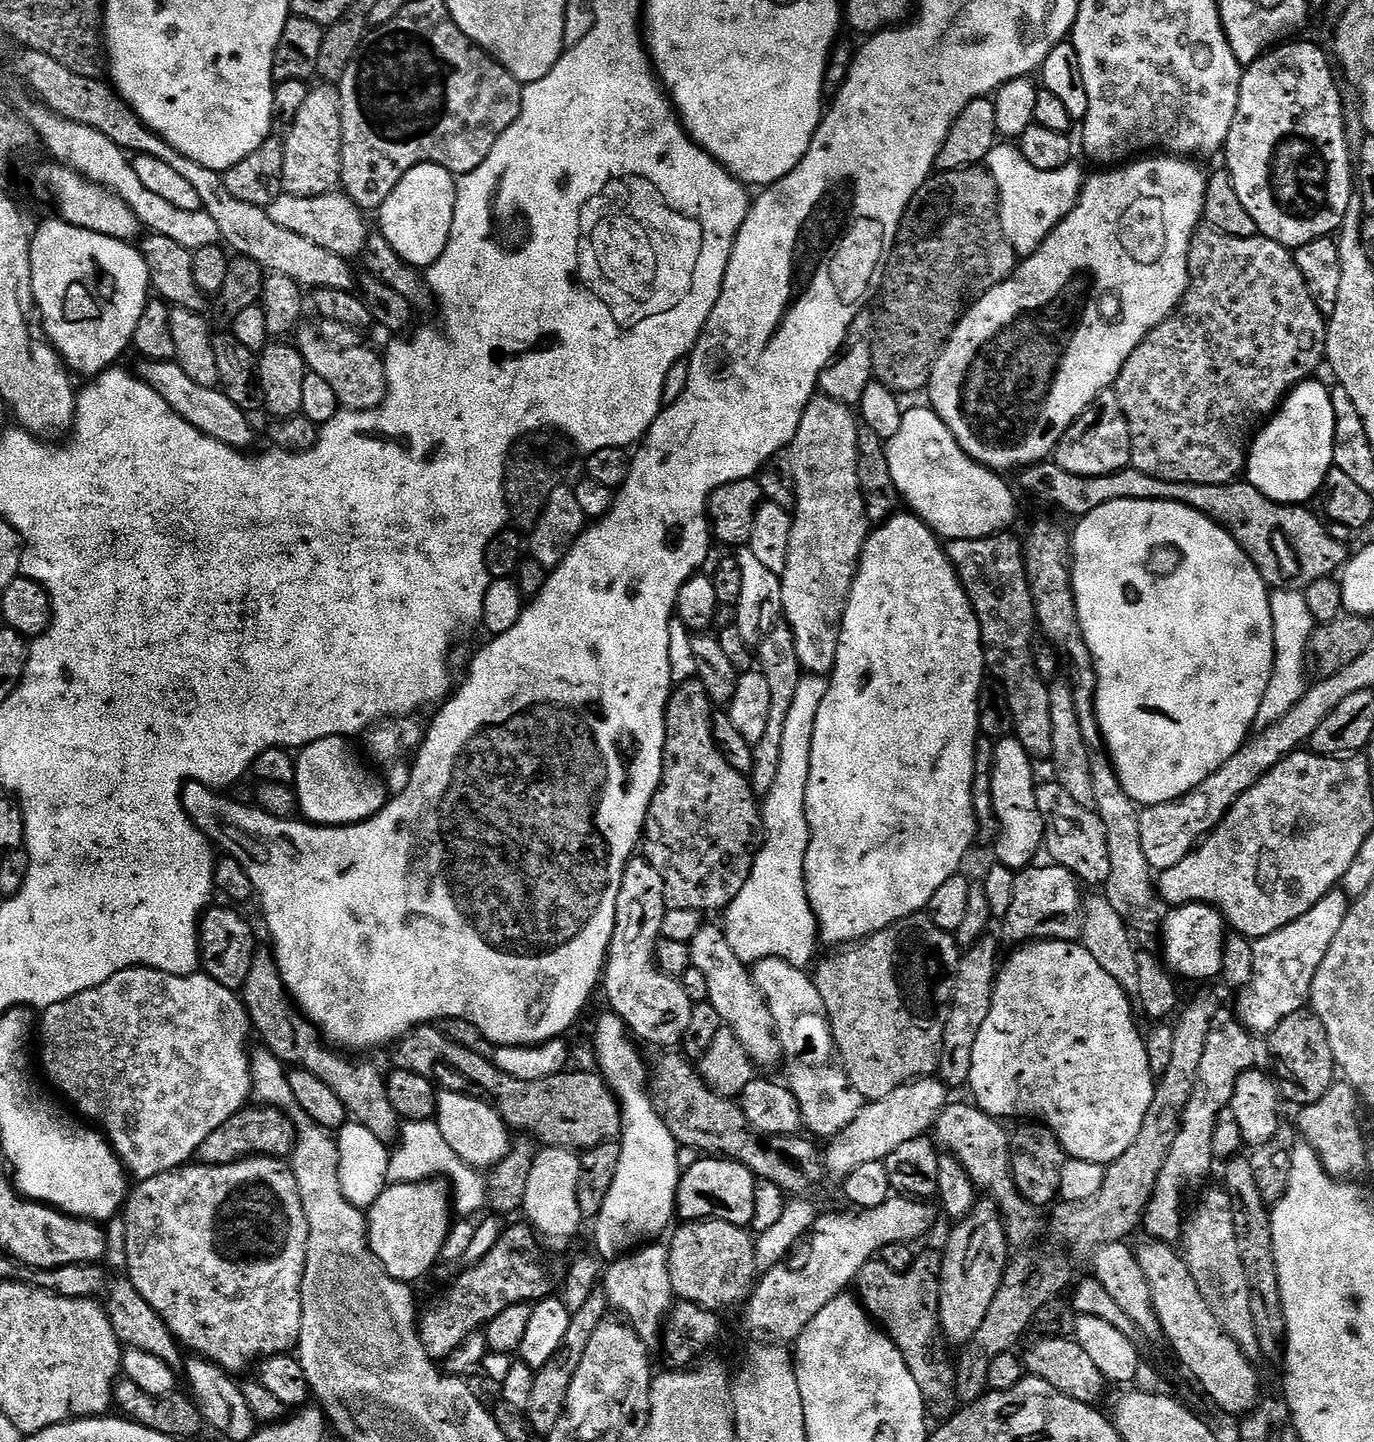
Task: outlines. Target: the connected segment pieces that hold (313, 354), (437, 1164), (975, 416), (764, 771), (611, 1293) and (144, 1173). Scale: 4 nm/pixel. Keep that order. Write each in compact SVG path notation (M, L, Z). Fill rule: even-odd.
M301 327L294 336L294 347L302 354L309 372L318 374L318 378L329 384L334 390L334 398L338 398L341 409L350 412L365 412L376 408L384 400L388 392L388 383L384 373L384 362L379 351L371 352L367 346L350 350L334 350L320 336L315 327Z
M409 1120L401 1127L398 1143L388 1157L388 1178L393 1184L447 1178L454 1197L455 1211L464 1218L471 1217L471 1212L478 1211L480 1207L483 1209L487 1201L487 1183L481 1169L471 1168L466 1161L458 1158L458 1154L450 1150L446 1138L442 1138L440 1127L432 1120Z
M1156 154L1151 158L1140 158L1135 162L1125 163L1123 166L1112 166L1107 170L1096 170L1096 172L1087 177L1084 182L1084 190L1080 194L1080 201L1074 206L1074 210L1070 210L1070 214L1066 214L1066 218L1062 218L1062 222L1058 222L1058 226L1049 234L1042 242L1042 246L1033 256L1027 257L1017 267L1008 279L1004 280L998 286L994 286L981 300L976 301L971 308L965 312L960 321L957 322L956 328L952 331L952 336L940 351L940 357L936 359L936 365L932 368L932 377L928 379L926 389L927 403L942 418L942 422L946 422L946 426L950 430L950 434L954 434L954 438L958 442L958 446L962 446L962 450L970 459L981 464L982 467L990 469L991 472L999 472L1001 474L1015 473L1017 470L1027 470L1031 464L1043 464L1055 453L1060 439L1066 434L1066 430L1070 430L1070 426L1078 419L1094 402L1094 398L1098 398L1098 394L1109 391L1115 385L1118 374L1122 370L1122 366L1126 362L1126 358L1130 358L1130 354L1134 354L1134 350L1146 338L1146 334L1150 334L1150 330L1154 330L1164 320L1167 320L1173 312L1180 306L1180 300L1184 297L1184 292L1188 288L1188 251L1190 250L1190 242L1197 228L1201 227L1202 217L1204 215L1204 195L1206 194L1206 186L1208 185L1208 176L1199 168L1197 161L1192 158L1182 156L1170 156L1167 154Z
M777 623L758 646L758 670L766 678L766 686L770 686L770 714L766 722L766 734L762 734L762 738L758 738L758 742L752 745L750 783L757 797L763 798L768 795L770 786L774 786L774 778L778 778L778 762L782 758L782 730L786 726L786 714L790 714L790 706L794 706L794 694L798 691L802 675L798 650L794 646L794 634L787 623Z
M652 1242L611 1261L603 1273L602 1288L608 1294L609 1305L621 1312L619 1315L631 1324L641 1340L648 1346L654 1345L655 1340L657 1343L674 1303L667 1247Z
M127 968L114 974L114 978L102 982L102 986L94 986L71 996L69 1000L43 1009L41 1016L44 1017L40 1020L40 1028L38 1020L38 1040L40 1036L40 1060L48 1075L47 1083L52 1083L57 1088L55 1091L61 1097L64 1095L69 1100L67 1103L85 1121L91 1122L108 1137L108 1143L112 1145L117 1158L133 1181L154 1178L163 1172L184 1167L195 1157L198 1146L202 1146L202 1142L206 1142L206 1138L210 1138L210 1134L214 1134L214 1130L218 1130L218 1126L222 1126L226 1118L240 1111L249 1101L252 1091L252 1061L250 1051L248 1052L248 1035L252 1036L254 1032L252 1020L244 1007L243 999L233 989L222 986L222 982L214 982L214 978L205 976L203 971L197 970L191 976L179 976L153 968Z

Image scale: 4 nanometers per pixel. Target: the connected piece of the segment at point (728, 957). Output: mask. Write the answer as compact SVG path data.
M705 923L694 935L690 943L692 949L692 967L702 970L708 987L707 1002L712 1004L723 1023L746 1046L753 1065L772 1068L780 1060L780 1044L772 1037L774 1021L768 1001L765 1000L758 986L752 983L749 965L730 950L728 940L724 937L723 927Z

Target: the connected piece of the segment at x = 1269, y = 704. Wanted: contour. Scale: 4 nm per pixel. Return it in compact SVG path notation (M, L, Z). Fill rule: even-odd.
M1276 590L1270 595L1270 610L1274 626L1274 646L1276 647L1276 665L1270 678L1270 686L1266 686L1266 694L1262 698L1262 706L1258 706L1256 724L1266 729L1276 720L1281 720L1294 705L1302 699L1310 687L1310 653L1308 643L1312 637L1314 621L1310 614L1310 606L1306 606L1306 598L1300 590Z

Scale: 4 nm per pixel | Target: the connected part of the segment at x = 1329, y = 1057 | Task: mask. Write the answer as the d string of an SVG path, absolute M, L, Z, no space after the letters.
M1301 1010L1278 1022L1276 1029L1270 1033L1270 1045L1273 1057L1277 1061L1280 1059L1285 1070L1300 1083L1300 1089L1294 1092L1295 1098L1317 1100L1331 1090L1338 1076L1338 1065L1328 1041L1328 1031L1315 1012Z

